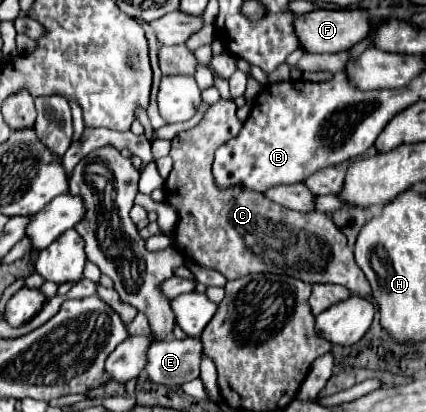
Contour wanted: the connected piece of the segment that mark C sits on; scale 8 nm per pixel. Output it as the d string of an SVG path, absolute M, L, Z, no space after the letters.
M221 98L217 104L213 104L203 120L185 132L179 132L171 140L171 158L173 158L173 170L169 178L163 184L165 202L171 204L179 216L177 226L173 230L175 250L179 250L187 260L221 272L227 280L237 280L241 276L247 276L251 272L287 272L289 276L317 284L317 282L331 282L347 286L351 292L371 296L371 284L367 282L363 270L355 264L353 252L347 246L345 234L333 224L333 220L323 212L297 212L291 208L283 208L275 204L273 200L267 200L263 194L253 192L249 188L241 188L239 184L231 188L219 188L213 180L211 164L215 150L225 144L227 140L235 138L241 130L241 122L235 116L235 102Z

